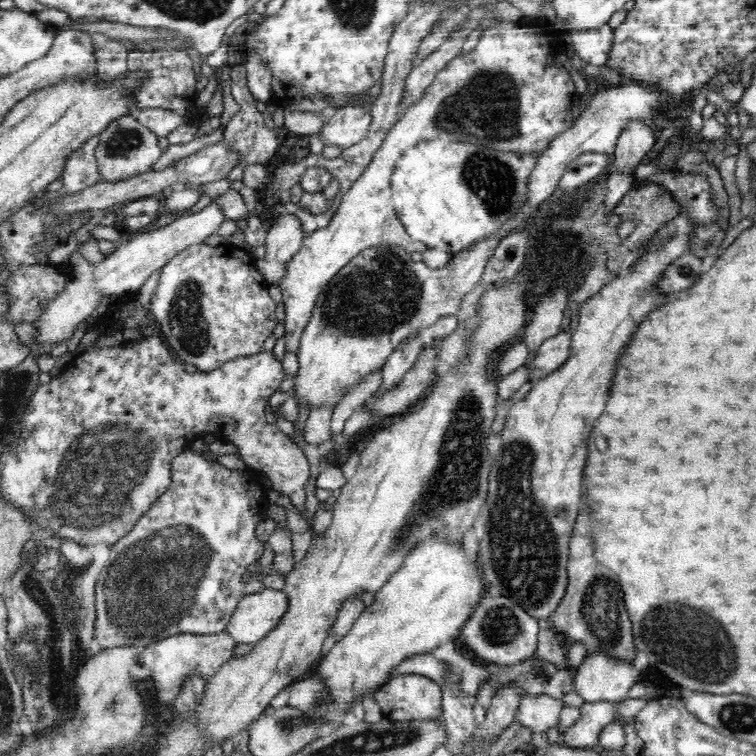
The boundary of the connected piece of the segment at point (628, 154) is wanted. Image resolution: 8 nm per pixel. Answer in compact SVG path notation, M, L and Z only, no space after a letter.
M628 120L628 124L622 128L616 144L616 160L612 168L616 170L630 170L634 176L634 168L642 162L646 162L646 154L656 144L658 134L642 120Z

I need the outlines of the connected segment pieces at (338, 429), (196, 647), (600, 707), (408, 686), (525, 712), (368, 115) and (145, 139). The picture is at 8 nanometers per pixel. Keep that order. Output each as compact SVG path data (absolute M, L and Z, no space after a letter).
M376 372L372 376L366 376L364 382L360 382L356 388L350 390L350 394L346 394L346 398L334 408L334 418L332 418L332 438L342 434L346 428L346 420L350 418L350 414L356 408L368 406L370 398L374 398L374 394L380 388L380 380L382 380L382 372Z
M220 632L220 634L176 634L170 638L164 638L160 642L154 642L152 646L148 646L142 656L140 656L140 666L142 668L150 668L152 672L152 682L156 682L156 690L162 702L172 702L180 696L182 686L186 680L190 680L192 676L198 676L204 680L204 684L208 684L216 672L230 660L238 658L236 656L236 646L240 642L236 642L228 632Z
M586 702L580 708L578 722L566 730L566 736L560 738L566 746L574 748L592 748L598 744L600 730L608 724L620 722L620 706L622 702Z
M394 676L386 684L382 684L376 692L376 700L384 712L384 718L390 718L394 722L432 722L444 718L444 698L442 698L442 686L434 682L428 676Z
M524 694L520 708L516 712L516 720L522 726L532 728L534 732L546 732L552 726L560 726L560 714L564 708L566 706L562 700L552 698L548 694Z
M360 102L352 108L334 108L326 118L326 124L320 128L320 140L326 146L336 146L340 150L352 148L366 140L372 126L372 112L364 112Z
M124 114L106 126L106 130L102 132L100 146L94 156L98 162L100 178L106 182L118 182L118 180L128 180L132 176L148 172L152 168L152 164L156 164L162 154L164 152L158 146L156 132L152 132L144 124L140 124L134 114Z

